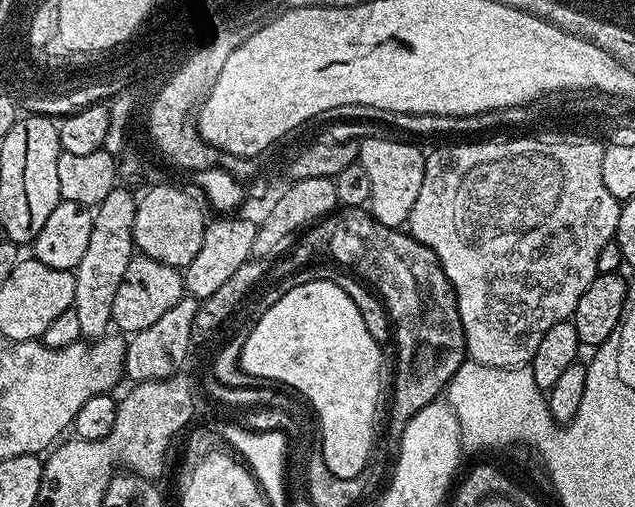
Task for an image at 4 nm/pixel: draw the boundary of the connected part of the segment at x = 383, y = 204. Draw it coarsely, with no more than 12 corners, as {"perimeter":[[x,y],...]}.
{"perimeter":[[391,138],[359,142],[369,213],[402,227],[427,163]]}

